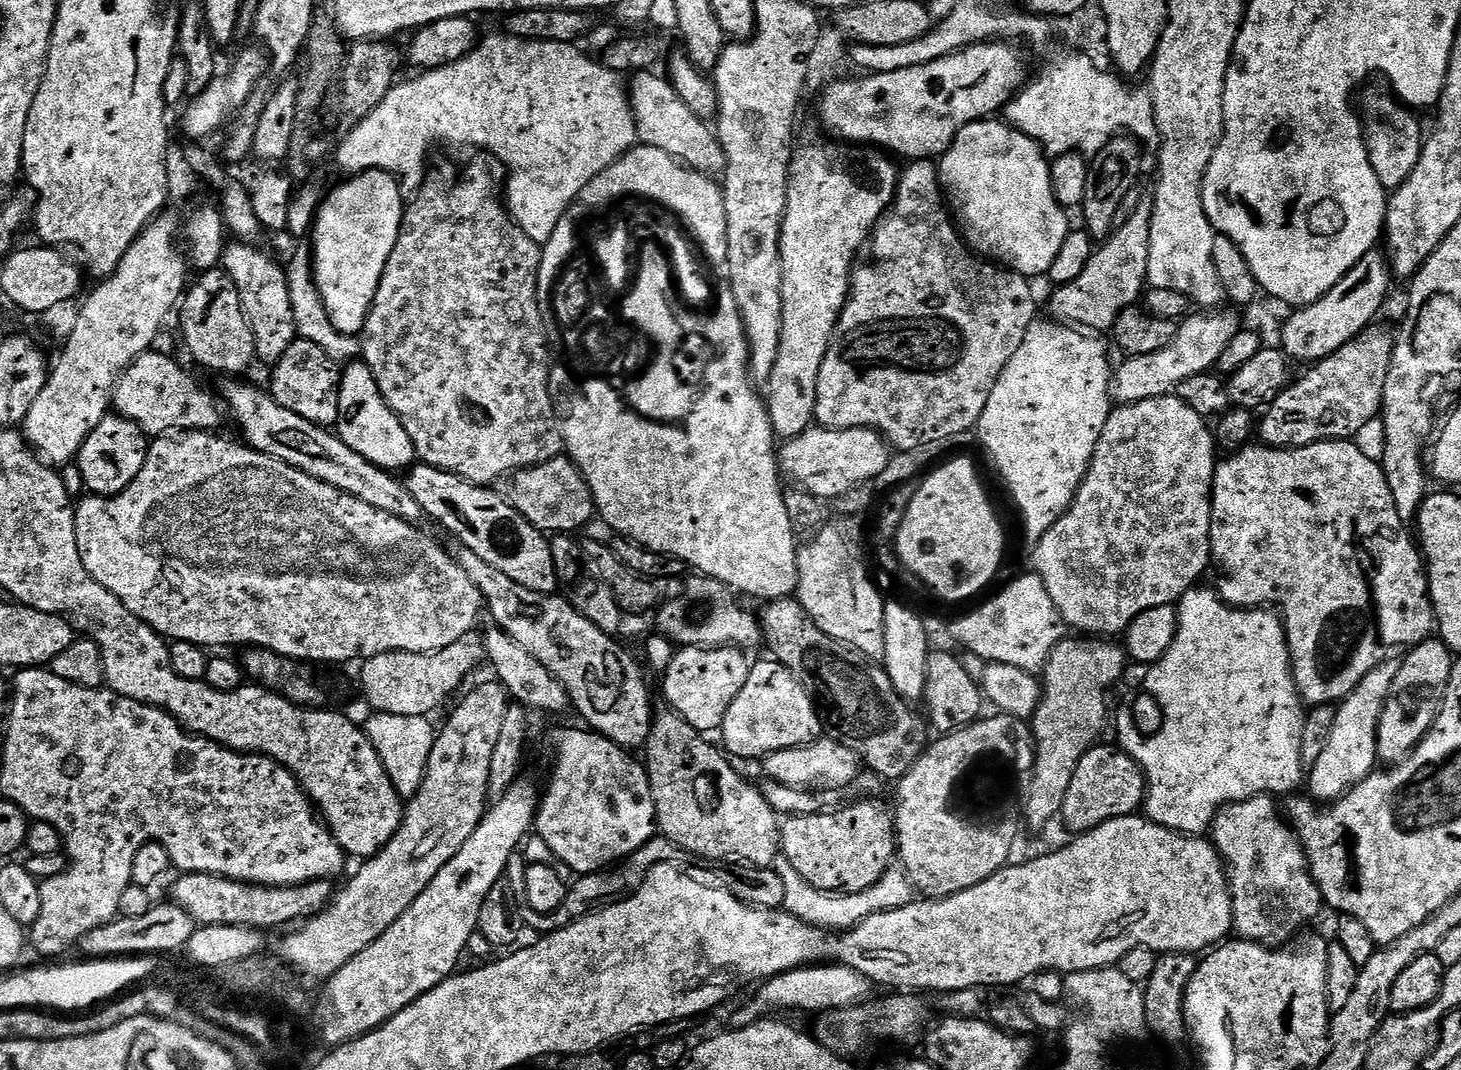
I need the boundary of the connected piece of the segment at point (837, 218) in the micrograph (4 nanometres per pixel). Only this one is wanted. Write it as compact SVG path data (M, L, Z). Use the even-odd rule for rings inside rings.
M831 139L808 140L804 145L797 147L792 153L792 167L788 170L788 201L784 211L784 221L780 227L780 265L782 266L782 342L778 342L778 362L774 362L774 370L766 382L766 403L772 429L777 437L791 438L801 436L806 429L813 427L816 415L816 395L818 394L818 374L822 370L822 362L828 353L828 347L832 336L836 332L836 324L840 321L840 315L844 309L844 303L848 300L848 294L852 286L852 273L854 263L852 259L860 252L860 247L867 245L870 233L880 223L885 212L892 206L896 199L896 185L899 184L901 173L896 172L897 161L889 153L875 146L853 146L848 142L833 142Z

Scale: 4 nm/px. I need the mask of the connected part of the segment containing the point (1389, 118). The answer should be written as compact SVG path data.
M1368 88L1358 103L1358 112L1362 117L1362 135L1368 145L1370 166L1374 166L1381 188L1395 190L1414 174L1414 166L1418 166L1420 151L1424 148L1425 137L1420 136L1420 124L1412 113L1415 111L1409 105L1401 104L1391 91Z

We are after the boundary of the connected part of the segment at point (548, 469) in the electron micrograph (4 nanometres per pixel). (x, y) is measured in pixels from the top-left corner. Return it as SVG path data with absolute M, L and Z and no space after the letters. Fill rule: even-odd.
M564 454L555 456L553 460L536 464L532 468L520 468L516 472L509 472L508 475L495 481L494 490L502 499L510 502L510 506L514 506L514 510L518 510L518 514L522 514L526 522L530 522L538 531L545 534L579 533L579 528L586 527L591 522L592 516L594 520L597 515L596 504L592 501L592 491L586 478L577 468L576 463Z

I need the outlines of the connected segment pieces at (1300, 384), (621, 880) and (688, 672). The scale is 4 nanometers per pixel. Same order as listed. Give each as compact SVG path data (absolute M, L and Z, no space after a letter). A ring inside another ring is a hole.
M1373 326L1365 330L1361 336L1355 336L1351 342L1346 346L1342 346L1342 350L1334 350L1334 354L1330 354L1325 360L1317 360L1311 365L1312 368L1300 381L1289 383L1288 387L1283 392L1278 394L1278 398L1274 398L1271 404L1263 409L1262 415L1258 420L1258 436L1263 443L1267 444L1269 448L1301 448L1302 446L1310 446L1319 440L1347 440L1349 438L1356 438L1356 435L1371 422L1372 419L1381 415L1384 407L1384 391L1386 390L1386 373L1390 371L1390 358L1394 354L1394 346L1396 345L1396 336L1388 328L1379 328Z
M659 834L652 837L646 846L634 850L626 859L619 864L602 872L591 872L585 876L576 876L571 881L565 901L550 914L529 915L529 924L540 934L556 932L565 928L573 920L580 920L589 912L599 912L602 908L609 908L611 904L616 904L628 896L633 896L642 886L642 882L650 874L650 870L659 864L679 861L682 853L680 847L674 842L670 842L665 836ZM574 881L574 882L573 882Z
M735 646L726 648L685 648L681 647L676 656L670 662L670 666L663 672L664 696L667 707L675 710L690 726L694 726L700 732L712 734L712 731L723 729L724 715L730 710L730 702L738 698L738 690L746 686L748 669L750 667L749 653Z

